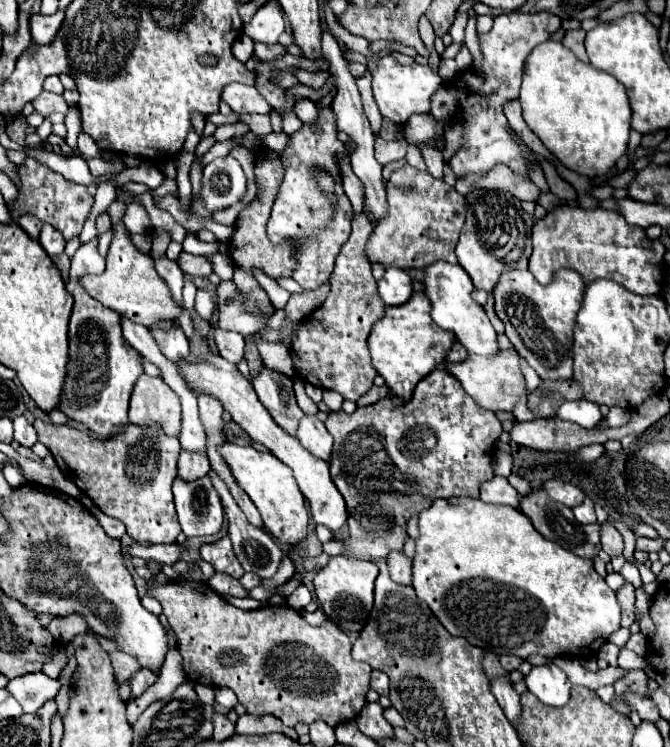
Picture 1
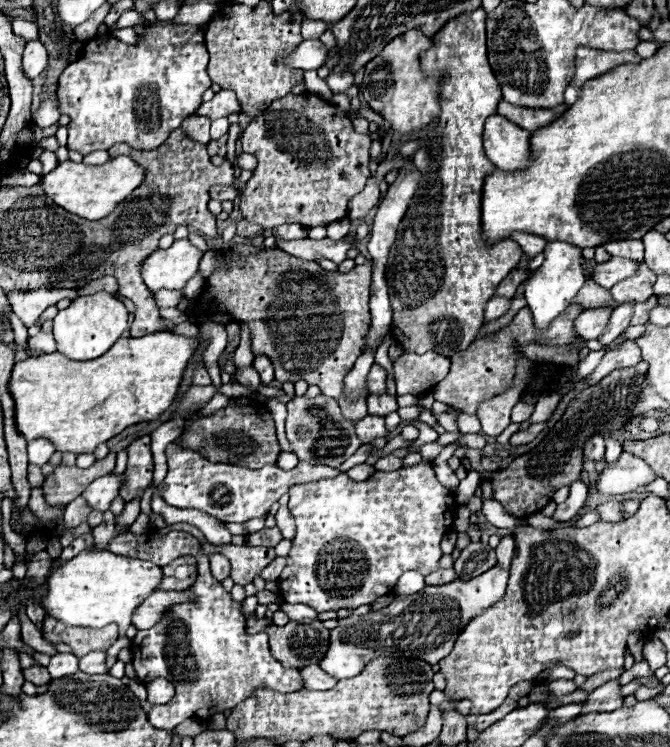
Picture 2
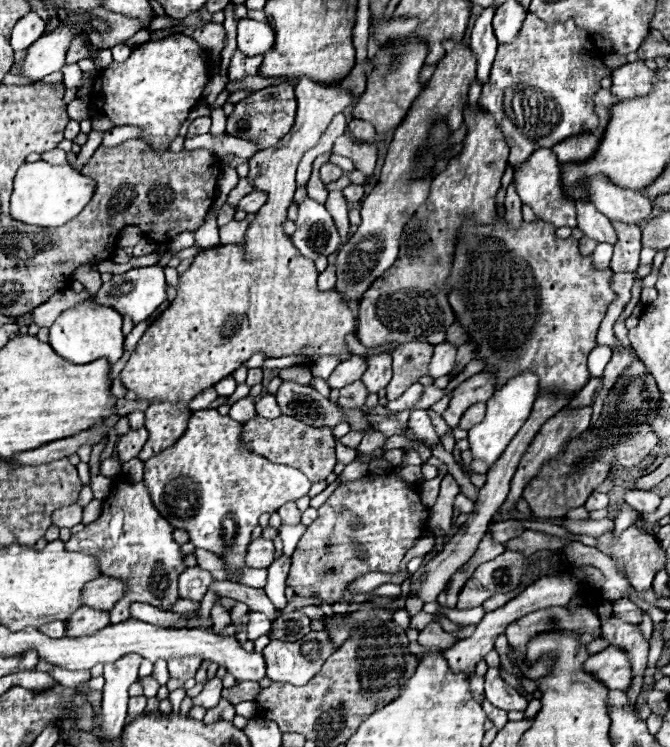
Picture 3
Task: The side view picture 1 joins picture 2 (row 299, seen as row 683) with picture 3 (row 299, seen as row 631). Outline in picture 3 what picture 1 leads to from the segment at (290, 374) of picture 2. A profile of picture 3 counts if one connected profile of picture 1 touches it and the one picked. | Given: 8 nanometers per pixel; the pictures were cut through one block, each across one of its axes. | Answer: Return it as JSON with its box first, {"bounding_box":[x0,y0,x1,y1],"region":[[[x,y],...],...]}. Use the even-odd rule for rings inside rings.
{"bounding_box":[118,78,354,460],"region":[[[300,78],[296,98],[298,108],[292,130],[274,148],[260,150],[260,154],[248,160],[248,180],[254,190],[268,192],[268,202],[250,222],[244,238],[248,260],[232,244],[200,252],[192,266],[180,274],[176,298],[144,332],[124,370],[118,374],[122,386],[138,396],[136,400],[150,402],[144,410],[144,426],[150,438],[138,454],[140,460],[148,460],[178,442],[192,414],[188,402],[230,376],[256,352],[280,358],[308,346],[308,362],[326,354],[336,354],[342,360],[352,356],[344,348],[344,336],[354,332],[352,310],[336,290],[318,292],[316,280],[320,272],[312,260],[294,248],[290,236],[282,232],[286,210],[294,198],[294,174],[302,154],[316,146],[328,122],[352,104],[352,96],[340,84],[322,86],[310,78]]]}

